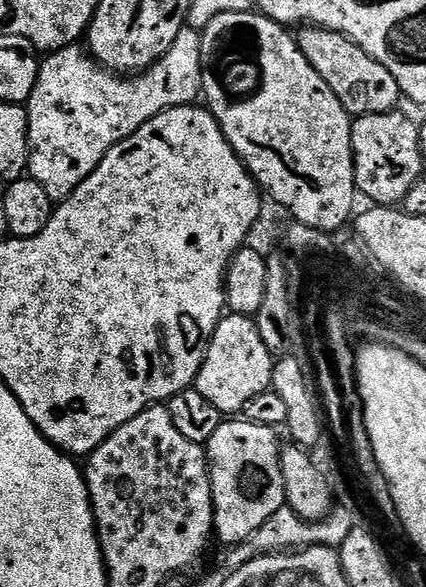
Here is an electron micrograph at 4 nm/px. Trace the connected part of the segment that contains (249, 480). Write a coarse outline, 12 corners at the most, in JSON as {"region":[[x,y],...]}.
{"region":[[224,420],[205,446],[214,536],[234,547],[284,508],[281,440]]}

